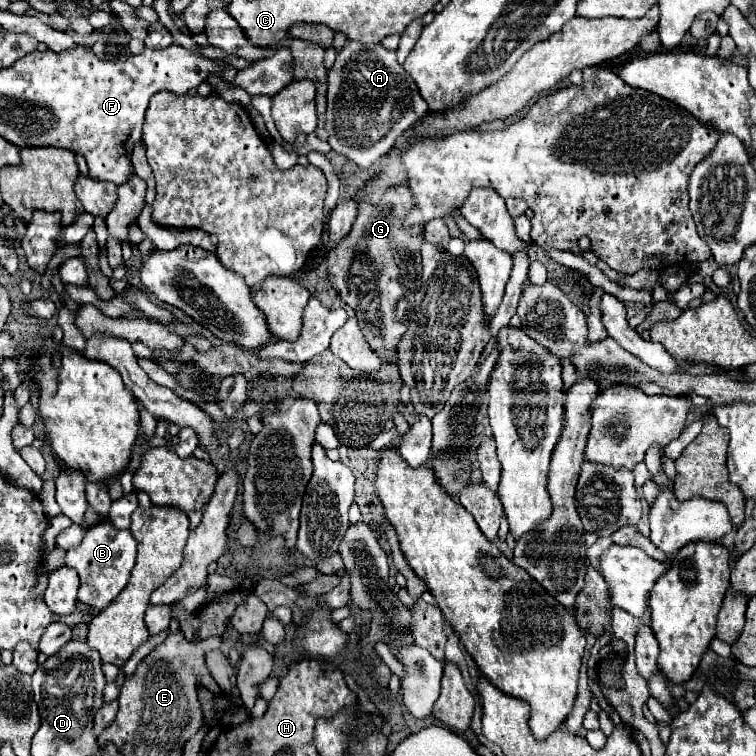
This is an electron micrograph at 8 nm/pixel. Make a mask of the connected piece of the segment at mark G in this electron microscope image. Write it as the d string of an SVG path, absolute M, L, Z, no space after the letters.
M397 186L385 192L379 204L359 204L357 220L349 236L341 242L341 248L335 248L327 254L327 278L331 288L339 298L355 310L355 318L363 330L363 336L369 348L383 362L397 362L397 344L407 332L409 324L415 320L415 294L421 288L421 244L423 244L423 226L403 226L409 210L415 208L415 200L407 186Z

